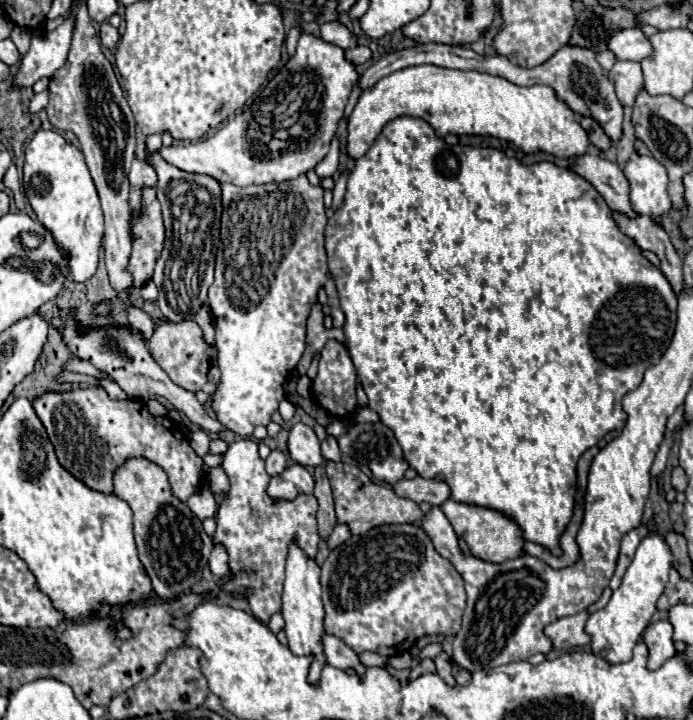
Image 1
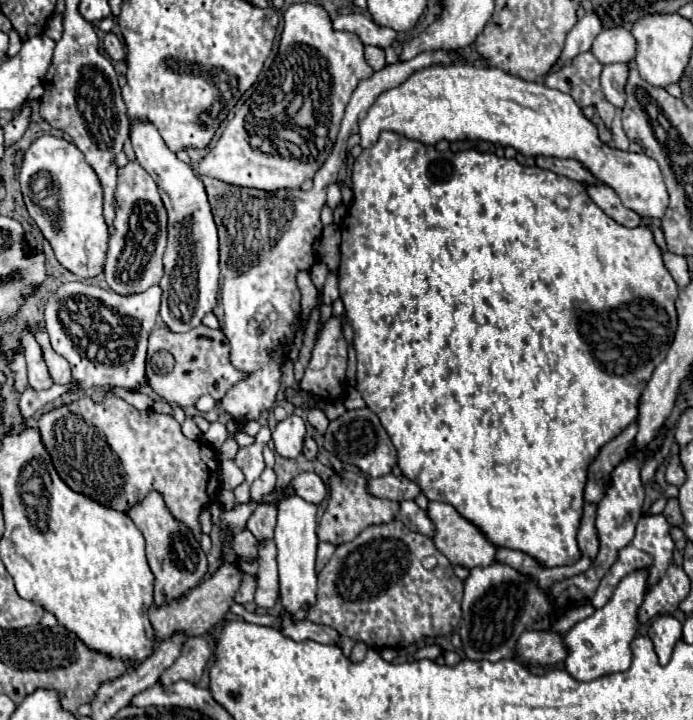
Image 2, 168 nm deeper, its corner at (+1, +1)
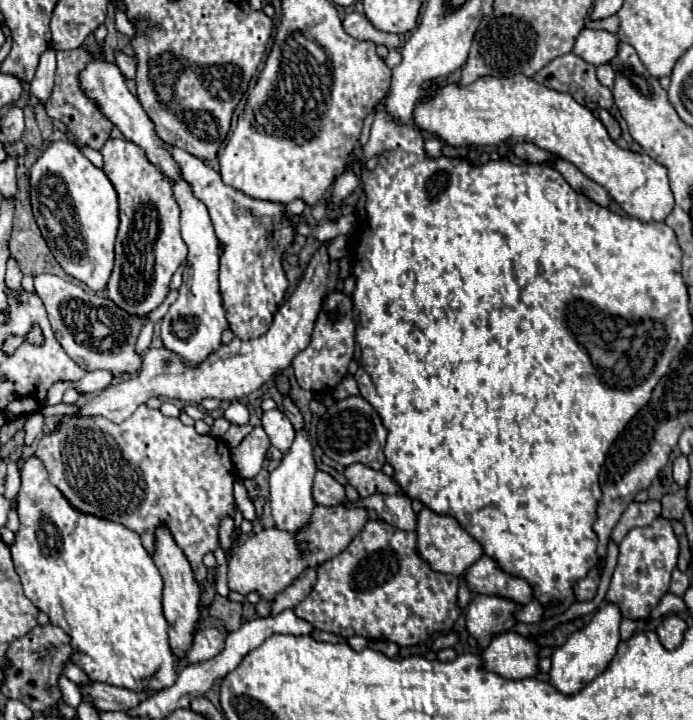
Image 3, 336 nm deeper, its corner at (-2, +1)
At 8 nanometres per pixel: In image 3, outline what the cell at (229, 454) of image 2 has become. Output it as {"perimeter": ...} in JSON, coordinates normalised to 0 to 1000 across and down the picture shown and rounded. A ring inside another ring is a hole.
{"perimeter":[[[335,557],[332,565],[323,571],[323,579],[326,579],[332,588],[352,590],[352,588],[358,588],[358,568],[355,568],[355,563],[349,563],[346,557]]]}

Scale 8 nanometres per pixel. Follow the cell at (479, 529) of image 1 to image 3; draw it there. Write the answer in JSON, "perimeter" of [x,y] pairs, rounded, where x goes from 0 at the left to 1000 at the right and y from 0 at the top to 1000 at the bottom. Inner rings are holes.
{"perimeter":[[[609,707],[603,713],[603,729],[600,729],[600,743],[603,743],[603,771],[626,790],[635,796],[649,796],[658,801],[667,801],[670,793],[696,774],[696,760],[655,724],[655,718],[632,715],[620,707]]]}

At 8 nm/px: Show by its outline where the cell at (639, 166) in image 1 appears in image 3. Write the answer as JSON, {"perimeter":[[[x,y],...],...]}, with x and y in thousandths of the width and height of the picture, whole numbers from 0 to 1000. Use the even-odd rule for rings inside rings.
{"perimeter":[[[742,104],[742,107],[727,107],[727,110],[693,107],[684,115],[678,115],[675,121],[661,121],[658,115],[635,121],[635,124],[623,126],[623,132],[612,143],[600,146],[597,171],[606,179],[635,188],[646,201],[655,201],[655,204],[672,204],[672,201],[733,201],[733,204],[739,204],[753,196],[771,199],[779,207],[788,207],[797,215],[805,215],[805,218],[823,224],[825,229],[831,229],[848,249],[869,257],[880,268],[880,274],[909,301],[918,301],[932,310],[958,307],[967,299],[967,293],[973,290],[973,271],[970,271],[970,263],[964,254],[964,240],[955,229],[949,229],[932,213],[915,213],[915,210],[892,204],[880,193],[869,168],[860,165],[851,151],[831,143],[825,138],[825,132],[797,126],[756,104]]]}

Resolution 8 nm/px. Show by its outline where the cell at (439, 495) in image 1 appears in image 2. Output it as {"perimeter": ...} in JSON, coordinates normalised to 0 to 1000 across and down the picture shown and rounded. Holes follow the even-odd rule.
{"perimeter":[[[556,660],[556,663],[544,663],[544,665],[532,665],[532,685],[541,690],[553,690],[553,693],[579,699],[579,696],[599,693],[602,688],[608,688],[608,676],[587,663]]]}

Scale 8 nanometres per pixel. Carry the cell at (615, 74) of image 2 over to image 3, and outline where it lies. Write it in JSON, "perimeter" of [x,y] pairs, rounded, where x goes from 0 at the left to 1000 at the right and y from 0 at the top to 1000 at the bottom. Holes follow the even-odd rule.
{"perimeter":[[[863,90],[860,93],[860,107],[863,107],[863,113],[869,118],[883,124],[883,118],[886,118],[886,96],[880,90]]]}

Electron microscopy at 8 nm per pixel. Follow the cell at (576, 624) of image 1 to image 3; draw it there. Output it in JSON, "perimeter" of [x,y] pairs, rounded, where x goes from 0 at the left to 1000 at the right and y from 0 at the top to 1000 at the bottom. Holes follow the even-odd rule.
{"perimeter":[[[724,879],[713,885],[713,890],[707,890],[707,896],[693,904],[693,913],[696,929],[707,929],[710,935],[719,935],[730,943],[762,943],[776,932],[776,896],[747,879]]]}

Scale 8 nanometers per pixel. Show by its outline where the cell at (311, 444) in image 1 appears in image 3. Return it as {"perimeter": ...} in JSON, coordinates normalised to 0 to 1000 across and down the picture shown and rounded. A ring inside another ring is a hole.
{"perimeter":[[[404,568],[378,574],[378,596],[384,599],[384,604],[390,607],[390,615],[398,624],[404,624],[407,629],[413,624],[418,624],[418,618],[424,613],[424,593]]]}

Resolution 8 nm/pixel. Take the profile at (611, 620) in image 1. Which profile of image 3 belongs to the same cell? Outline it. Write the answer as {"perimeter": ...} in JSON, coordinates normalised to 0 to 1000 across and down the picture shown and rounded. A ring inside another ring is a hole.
{"perimeter":[[[877,838],[866,849],[860,849],[860,854],[851,860],[846,871],[825,879],[820,890],[797,907],[797,929],[791,935],[791,946],[794,951],[799,951],[799,957],[805,957],[805,963],[817,963],[817,965],[834,963],[857,940],[863,940],[863,935],[869,935],[877,926],[895,893],[895,879],[892,879],[895,863],[898,863],[898,854],[892,840]]]}

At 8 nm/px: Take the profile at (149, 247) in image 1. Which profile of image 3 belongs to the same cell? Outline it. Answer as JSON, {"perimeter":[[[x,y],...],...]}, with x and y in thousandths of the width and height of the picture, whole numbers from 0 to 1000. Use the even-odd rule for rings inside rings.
{"perimeter":[[[156,193],[147,207],[150,218],[150,240],[165,254],[173,276],[173,315],[167,329],[167,368],[156,390],[156,413],[173,426],[182,429],[182,435],[196,440],[214,440],[245,407],[245,388],[260,371],[260,365],[268,360],[271,346],[268,338],[260,329],[260,288],[251,276],[248,251],[216,224],[211,224],[211,215],[199,201],[182,193]]]}

